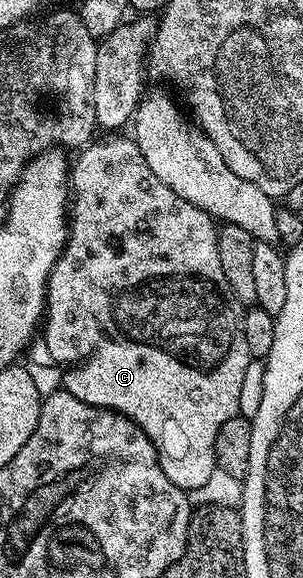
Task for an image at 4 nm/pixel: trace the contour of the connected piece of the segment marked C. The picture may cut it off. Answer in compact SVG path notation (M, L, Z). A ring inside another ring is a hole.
M106 137L110 139L99 138L97 141L91 141L77 152L78 160L73 160L72 168L68 173L68 187L72 192L72 210L68 215L68 234L66 236L66 248L62 250L62 256L56 261L56 265L52 269L52 273L46 282L46 310L44 312L44 331L46 327L46 351L50 354L50 359L56 366L62 370L61 386L68 392L72 393L72 397L76 397L80 401L84 401L93 407L105 407L108 411L117 411L119 415L127 415L137 427L142 428L158 451L158 464L164 469L164 473L168 477L168 481L172 481L172 485L176 485L181 491L187 493L196 493L204 485L208 485L208 477L212 477L212 473L216 469L214 462L214 446L216 445L216 433L220 433L220 425L224 425L224 421L228 421L232 416L239 414L238 406L240 405L240 385L243 384L244 371L248 368L251 361L248 353L248 344L244 341L244 314L243 304L239 303L238 298L232 293L232 289L228 289L228 281L224 281L224 269L220 269L220 253L216 253L216 237L218 236L218 227L215 220L210 218L208 213L204 213L196 205L192 205L188 201L184 201L184 197L180 197L176 193L172 193L172 189L168 189L168 185L164 185L164 181L160 181L160 177L156 177L156 173L152 173L152 169L148 169L148 161L144 161L144 153L140 153L140 149L135 145L133 138L114 139L118 137Z

